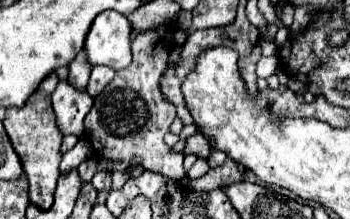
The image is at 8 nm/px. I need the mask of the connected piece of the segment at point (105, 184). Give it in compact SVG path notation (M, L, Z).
M97 172L97 174L93 176L91 184L93 184L97 190L109 192L109 190L111 190L111 176L109 176L109 172Z

